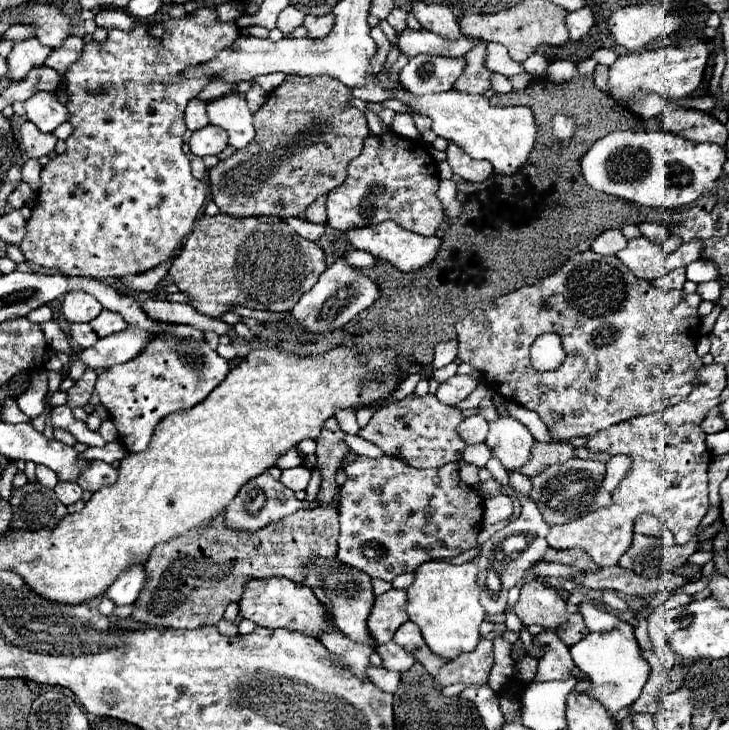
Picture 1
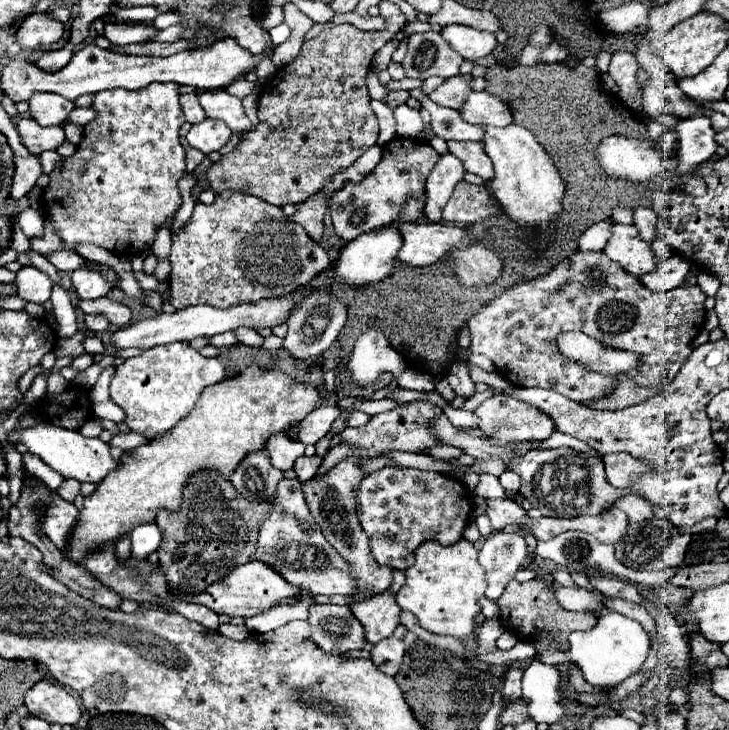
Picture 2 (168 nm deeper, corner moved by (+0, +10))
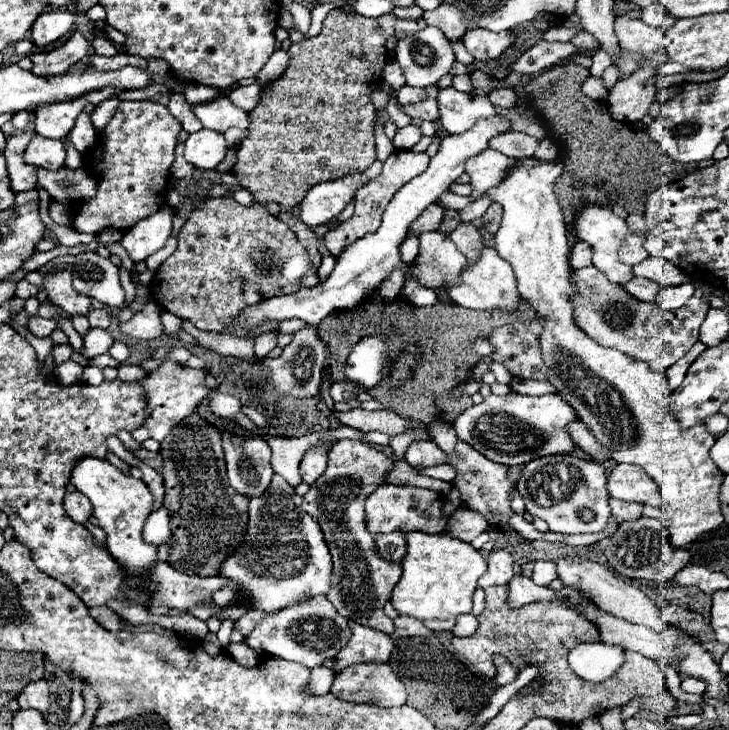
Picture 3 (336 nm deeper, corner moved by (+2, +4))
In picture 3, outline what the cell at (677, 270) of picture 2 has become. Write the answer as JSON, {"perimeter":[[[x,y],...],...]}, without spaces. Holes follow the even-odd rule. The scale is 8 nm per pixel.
{"perimeter":[[[633,278],[629,280],[627,284],[623,284],[625,290],[629,294],[633,294],[635,298],[643,300],[643,302],[653,302],[657,300],[657,294],[661,290],[661,286],[655,282],[655,280],[649,280],[649,278]]]}

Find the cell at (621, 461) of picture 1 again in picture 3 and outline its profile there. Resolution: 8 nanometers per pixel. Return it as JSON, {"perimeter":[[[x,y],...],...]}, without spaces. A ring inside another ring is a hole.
{"perimeter":[[[617,464],[607,480],[607,490],[611,498],[651,504],[657,508],[663,506],[657,482],[653,482],[653,478],[635,464]]]}

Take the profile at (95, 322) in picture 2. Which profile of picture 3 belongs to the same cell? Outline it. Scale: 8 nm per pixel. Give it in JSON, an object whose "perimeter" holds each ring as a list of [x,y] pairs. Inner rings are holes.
{"perimeter":[[[97,308],[97,310],[91,310],[89,314],[87,314],[87,320],[89,320],[89,324],[91,326],[95,326],[95,328],[109,328],[109,324],[111,324],[111,314],[107,312],[107,310],[103,310],[103,308]]]}

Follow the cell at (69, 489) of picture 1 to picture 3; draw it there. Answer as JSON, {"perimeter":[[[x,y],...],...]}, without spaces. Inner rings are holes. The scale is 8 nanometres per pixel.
{"perimeter":[[[67,492],[65,494],[65,512],[79,524],[85,524],[91,516],[91,502],[81,492]]]}

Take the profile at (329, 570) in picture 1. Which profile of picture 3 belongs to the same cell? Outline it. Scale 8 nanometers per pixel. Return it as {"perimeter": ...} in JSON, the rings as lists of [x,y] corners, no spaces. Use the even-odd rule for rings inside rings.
{"perimeter":[[[273,476],[269,490],[265,490],[263,496],[257,496],[249,502],[249,528],[243,546],[229,556],[221,564],[221,576],[231,578],[231,586],[225,586],[213,594],[213,600],[219,606],[229,606],[241,598],[249,598],[257,610],[283,610],[287,606],[293,606],[301,600],[303,594],[307,596],[319,596],[327,594],[331,588],[331,576],[333,576],[333,566],[331,566],[331,554],[325,544],[325,538],[317,526],[317,522],[301,510],[301,496],[295,494],[293,486],[289,486],[281,476]]]}

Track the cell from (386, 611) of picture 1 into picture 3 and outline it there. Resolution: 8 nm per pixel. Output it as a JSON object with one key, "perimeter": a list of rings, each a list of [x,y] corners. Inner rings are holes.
{"perimeter":[[[351,620],[351,640],[349,644],[337,654],[337,666],[335,672],[341,672],[345,666],[357,664],[357,662],[387,662],[393,650],[393,638],[385,632],[379,632],[375,628],[363,626],[359,622]]]}

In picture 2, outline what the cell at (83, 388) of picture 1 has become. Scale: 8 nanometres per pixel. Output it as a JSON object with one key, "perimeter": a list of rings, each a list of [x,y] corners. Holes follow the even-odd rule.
{"perimeter":[[[79,330],[73,338],[69,338],[69,340],[59,340],[59,342],[57,342],[57,348],[55,348],[55,356],[57,356],[57,358],[63,358],[63,356],[73,356],[73,358],[77,358],[77,356],[85,354],[85,350],[83,350],[85,338],[87,338],[87,334],[85,334],[83,330]]]}

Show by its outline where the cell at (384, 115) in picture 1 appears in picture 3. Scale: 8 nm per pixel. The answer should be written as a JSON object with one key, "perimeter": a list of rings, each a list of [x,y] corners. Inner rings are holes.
{"perimeter":[[[405,84],[403,88],[397,90],[397,100],[399,100],[399,104],[415,104],[415,102],[419,102],[419,100],[423,100],[423,98],[427,98],[427,94],[425,94],[423,88],[411,88],[411,86]]]}

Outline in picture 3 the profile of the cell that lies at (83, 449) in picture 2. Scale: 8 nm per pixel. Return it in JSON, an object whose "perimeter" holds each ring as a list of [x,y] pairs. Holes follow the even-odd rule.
{"perimeter":[[[83,456],[75,462],[71,470],[71,484],[91,500],[93,514],[97,516],[101,528],[107,532],[107,550],[113,554],[113,558],[119,560],[119,564],[127,572],[123,594],[127,598],[145,600],[143,576],[157,560],[155,556],[157,548],[145,544],[141,538],[141,530],[143,530],[145,518],[149,516],[149,508],[153,502],[149,488],[143,484],[142,479],[136,479],[125,472],[117,472],[115,476],[115,466],[109,460],[103,460],[97,456]]]}

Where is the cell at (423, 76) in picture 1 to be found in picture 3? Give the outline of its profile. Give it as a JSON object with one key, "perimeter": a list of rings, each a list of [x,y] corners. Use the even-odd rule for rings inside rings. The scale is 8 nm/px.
{"perimeter":[[[425,28],[397,42],[395,58],[407,84],[419,88],[437,84],[455,62],[449,40],[437,28]]]}

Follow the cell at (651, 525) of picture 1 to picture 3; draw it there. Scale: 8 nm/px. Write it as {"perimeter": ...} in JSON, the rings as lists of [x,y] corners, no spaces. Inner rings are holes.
{"perimeter":[[[609,498],[609,506],[611,506],[611,514],[617,520],[617,524],[621,526],[623,522],[631,522],[631,520],[639,520],[643,514],[643,504],[639,502],[625,502],[625,500],[615,500]]]}

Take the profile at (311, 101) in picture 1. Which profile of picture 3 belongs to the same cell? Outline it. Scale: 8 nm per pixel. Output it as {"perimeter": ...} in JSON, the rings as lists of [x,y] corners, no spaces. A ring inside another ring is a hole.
{"perimeter":[[[335,8],[323,20],[323,28],[317,36],[291,44],[287,50],[291,56],[287,70],[263,86],[257,108],[249,112],[251,134],[241,140],[237,164],[231,170],[239,186],[249,190],[257,202],[275,202],[283,208],[299,206],[315,184],[341,178],[349,172],[361,172],[375,162],[375,106],[369,94],[371,86],[381,82],[381,70],[387,62],[385,44],[395,34],[395,22],[395,14],[365,18]]]}

